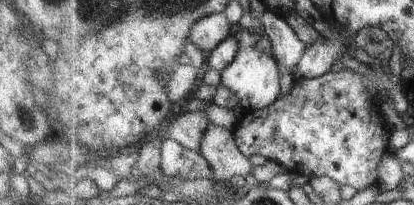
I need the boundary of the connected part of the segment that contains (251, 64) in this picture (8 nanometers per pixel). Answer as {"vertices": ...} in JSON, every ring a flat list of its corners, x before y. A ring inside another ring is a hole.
{"vertices":[[236,27,235,39,239,41,239,53,235,61,228,65,219,74,221,83,239,98,240,106,243,110,260,110,269,107,277,101,281,95,282,69,279,69,276,56,273,52,261,51,255,42,263,32,253,31,250,28]]}

